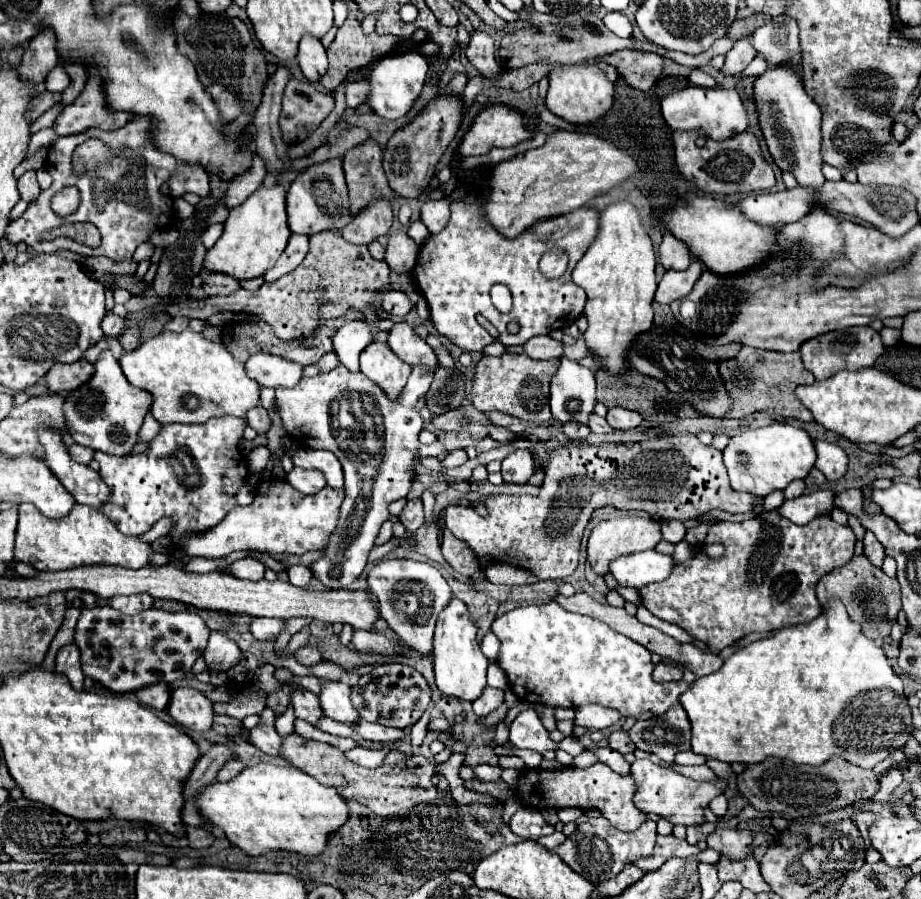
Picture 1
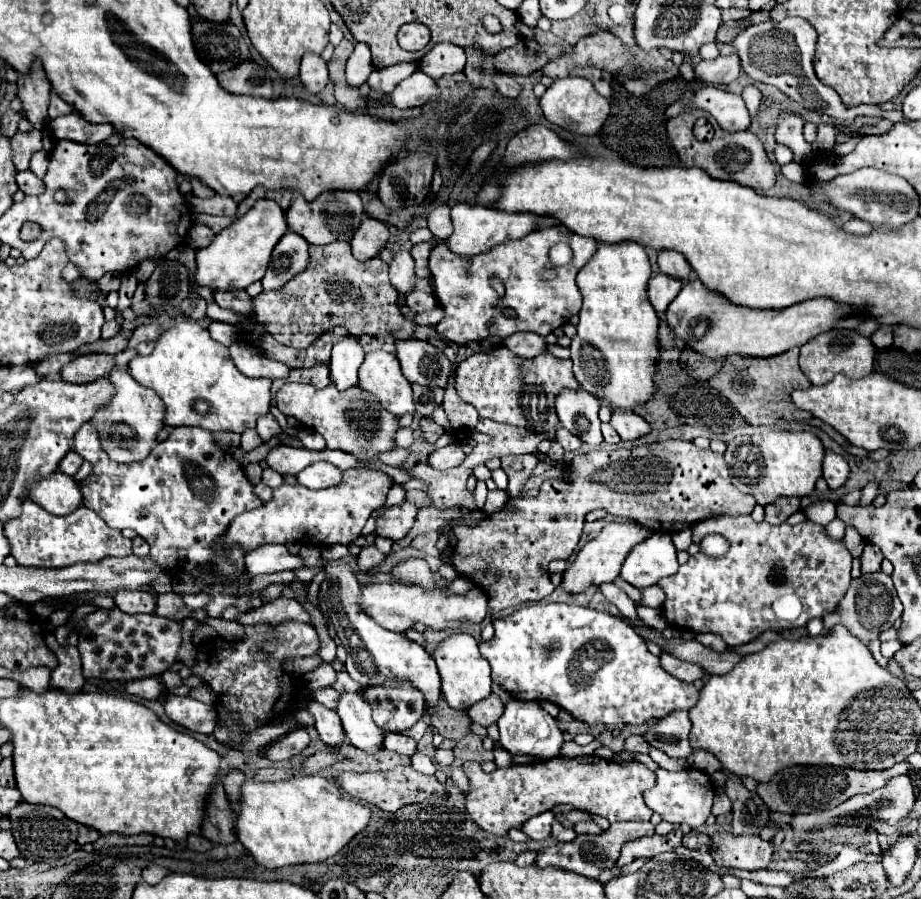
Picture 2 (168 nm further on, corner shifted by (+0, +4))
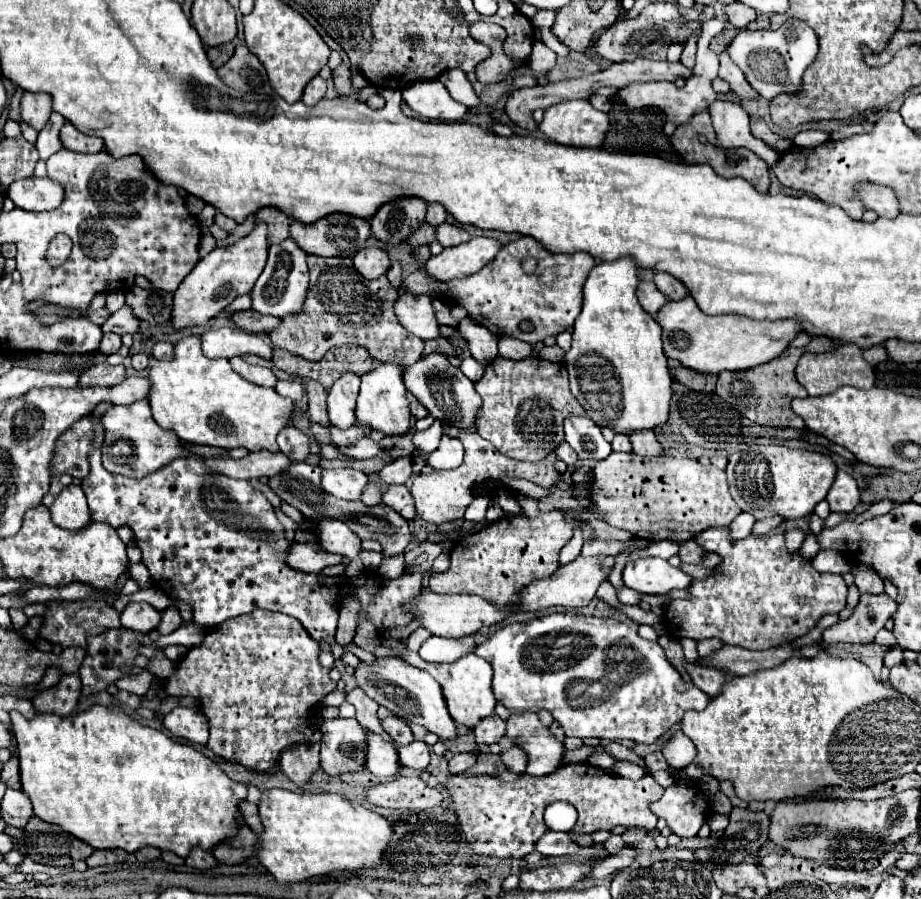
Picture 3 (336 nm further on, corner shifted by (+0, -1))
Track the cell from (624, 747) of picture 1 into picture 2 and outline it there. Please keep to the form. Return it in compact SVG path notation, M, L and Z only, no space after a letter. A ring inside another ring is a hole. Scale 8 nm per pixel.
M630 735L624 743L624 749L628 753L646 753L648 751L648 743L640 737L640 735Z

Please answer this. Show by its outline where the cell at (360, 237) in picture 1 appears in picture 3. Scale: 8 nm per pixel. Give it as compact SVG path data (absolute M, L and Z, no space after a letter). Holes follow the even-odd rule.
M366 248L366 250L360 250L356 256L354 256L354 268L364 276L364 278L380 278L388 272L390 268L390 260L388 260L388 254L380 248Z

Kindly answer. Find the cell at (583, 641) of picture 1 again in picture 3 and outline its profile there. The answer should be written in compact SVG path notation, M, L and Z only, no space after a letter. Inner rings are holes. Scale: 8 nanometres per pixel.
M550 614L534 618L526 624L510 624L486 638L476 654L494 668L492 688L496 700L510 710L510 714L548 710L564 728L566 736L602 738L602 740L632 740L640 744L654 744L686 710L704 710L710 698L690 682L684 682L680 672L670 666L658 642L638 636L626 624L614 618L596 618L582 614Z

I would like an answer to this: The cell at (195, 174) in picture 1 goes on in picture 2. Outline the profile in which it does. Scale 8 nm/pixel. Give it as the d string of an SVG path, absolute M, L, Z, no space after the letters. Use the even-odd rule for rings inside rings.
M186 175L186 179L188 179L188 183L192 185L192 193L194 193L196 197L212 197L212 195L214 195L214 189L210 189L208 185L204 185L200 179L188 177L188 175Z

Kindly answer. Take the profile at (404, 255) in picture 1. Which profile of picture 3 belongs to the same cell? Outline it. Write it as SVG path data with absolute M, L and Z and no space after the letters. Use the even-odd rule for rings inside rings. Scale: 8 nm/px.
M402 288L398 290L398 300L396 300L396 316L400 324L420 340L434 340L440 338L438 332L438 322L434 316L432 308L432 298L426 294L408 294Z

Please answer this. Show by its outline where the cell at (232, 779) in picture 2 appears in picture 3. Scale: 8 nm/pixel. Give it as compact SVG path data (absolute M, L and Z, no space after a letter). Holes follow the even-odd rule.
M244 800L244 802L240 804L240 810L242 810L244 822L246 822L256 834L262 834L262 822L260 822L260 818L258 818L258 806Z

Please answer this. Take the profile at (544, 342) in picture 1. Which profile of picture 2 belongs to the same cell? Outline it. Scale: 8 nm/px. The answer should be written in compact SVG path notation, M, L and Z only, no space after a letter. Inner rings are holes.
M514 333L510 337L504 339L504 345L508 349L512 349L514 353L518 353L520 357L536 357L540 353L546 351L546 341L544 337L536 335L536 333Z

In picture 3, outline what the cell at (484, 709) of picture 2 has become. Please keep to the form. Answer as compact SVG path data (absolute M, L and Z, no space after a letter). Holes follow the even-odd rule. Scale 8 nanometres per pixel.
M496 714L490 716L490 718L484 718L474 728L474 736L476 736L476 742L478 744L494 744L494 742L500 742L500 738L504 734L506 734L506 722L502 718L498 718Z

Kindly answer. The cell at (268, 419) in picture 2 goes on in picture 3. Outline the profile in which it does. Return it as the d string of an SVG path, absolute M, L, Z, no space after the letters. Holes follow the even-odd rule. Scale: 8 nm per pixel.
M288 426L278 434L278 446L294 462L304 462L310 456L310 438L294 426Z

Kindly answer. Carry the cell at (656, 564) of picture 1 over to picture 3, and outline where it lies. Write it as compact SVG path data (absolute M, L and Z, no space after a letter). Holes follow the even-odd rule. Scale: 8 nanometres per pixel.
M642 558L626 564L622 580L640 594L668 594L670 590L686 590L692 582L680 568L670 566L664 558Z

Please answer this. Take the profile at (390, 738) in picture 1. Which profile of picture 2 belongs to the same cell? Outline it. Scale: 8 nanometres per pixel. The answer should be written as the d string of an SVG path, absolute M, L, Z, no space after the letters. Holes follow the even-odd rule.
M384 733L384 747L402 755L414 755L416 741L404 733Z

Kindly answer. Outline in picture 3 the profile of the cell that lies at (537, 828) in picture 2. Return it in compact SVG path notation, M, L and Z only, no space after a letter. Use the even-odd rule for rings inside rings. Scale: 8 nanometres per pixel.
M546 832L538 840L536 850L544 856L574 856L578 854L580 846L566 832Z

